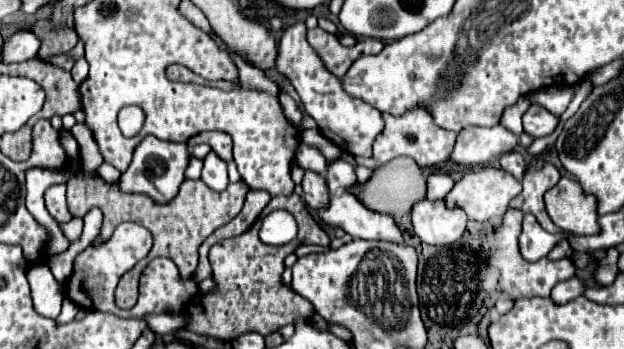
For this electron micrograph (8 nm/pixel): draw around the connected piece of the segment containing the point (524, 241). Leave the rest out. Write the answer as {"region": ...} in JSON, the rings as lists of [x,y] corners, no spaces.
{"region":[[[532,213],[524,215],[522,223],[522,235],[520,235],[520,253],[526,261],[538,261],[540,257],[546,257],[548,251],[566,235],[550,235],[546,233],[536,217]]]}

